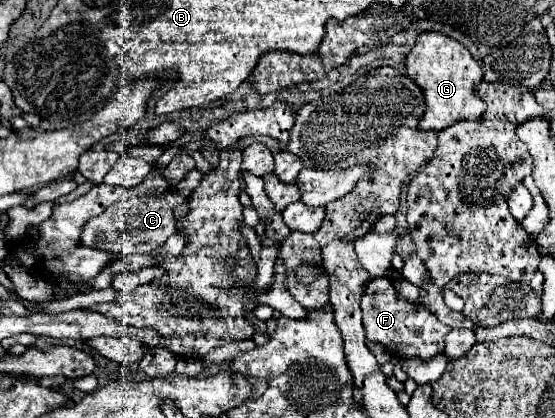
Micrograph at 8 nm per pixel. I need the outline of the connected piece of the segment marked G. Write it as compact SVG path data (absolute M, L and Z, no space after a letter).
M425 32L417 38L415 46L405 58L407 76L417 82L425 94L425 112L419 120L419 130L443 130L457 120L481 120L485 102L477 94L477 86L483 78L481 64L469 54L469 50L445 34Z

